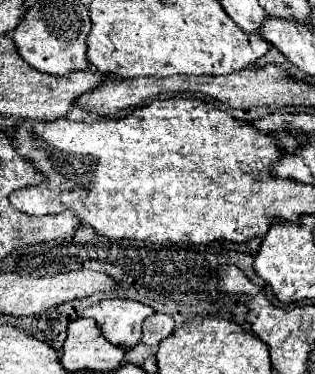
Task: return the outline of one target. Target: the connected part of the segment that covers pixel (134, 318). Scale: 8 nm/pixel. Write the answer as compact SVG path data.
M110 297L84 309L80 315L96 319L102 325L102 331L106 333L106 339L110 339L110 343L130 349L132 345L140 343L142 321L152 313L156 311L140 301Z

